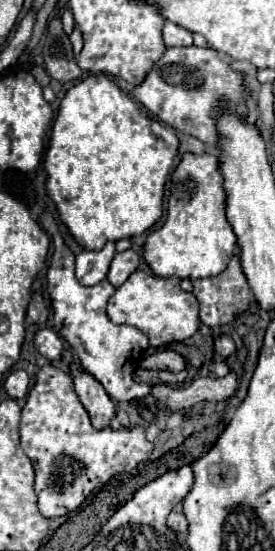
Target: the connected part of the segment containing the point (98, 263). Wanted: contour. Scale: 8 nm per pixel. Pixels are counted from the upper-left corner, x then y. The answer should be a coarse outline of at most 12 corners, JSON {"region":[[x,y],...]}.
{"region":[[116,244],[76,256],[76,278],[84,286],[102,282]]}

